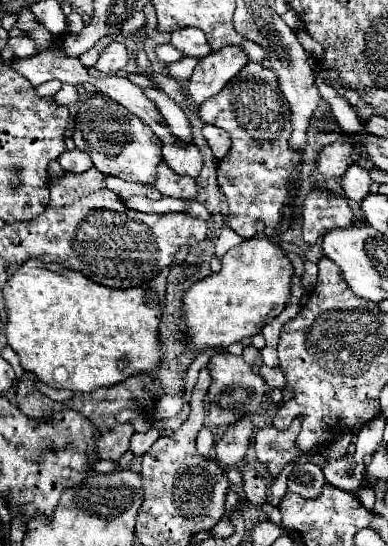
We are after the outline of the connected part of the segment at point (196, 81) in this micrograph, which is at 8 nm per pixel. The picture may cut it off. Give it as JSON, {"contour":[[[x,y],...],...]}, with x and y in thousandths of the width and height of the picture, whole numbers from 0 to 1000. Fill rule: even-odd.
{"contour":[[[575,88],[513,110],[487,147],[487,172],[508,190],[554,176],[626,121],[637,106],[621,88]]]}

